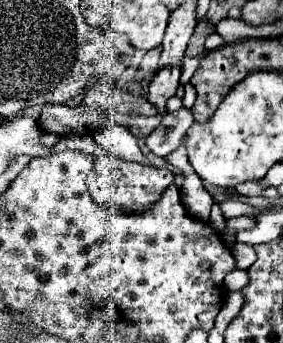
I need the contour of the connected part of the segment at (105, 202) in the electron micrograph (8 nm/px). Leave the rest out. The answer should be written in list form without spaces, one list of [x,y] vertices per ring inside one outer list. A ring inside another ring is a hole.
[[[108,155],[100,161],[94,163],[94,171],[86,177],[88,191],[94,199],[94,203],[116,209],[120,213],[144,213],[148,211],[154,203],[160,201],[162,193],[168,189],[168,185],[174,183],[174,173],[172,171],[162,171],[162,169],[152,169],[140,163],[130,163],[120,157]]]

